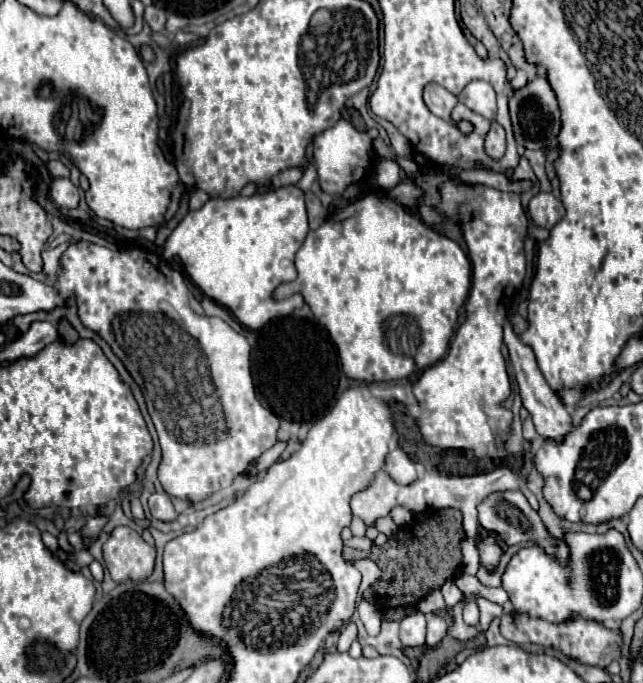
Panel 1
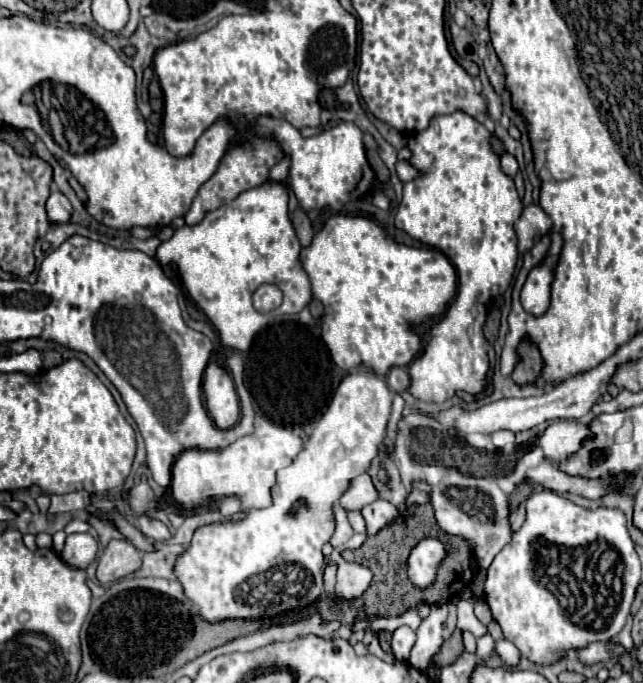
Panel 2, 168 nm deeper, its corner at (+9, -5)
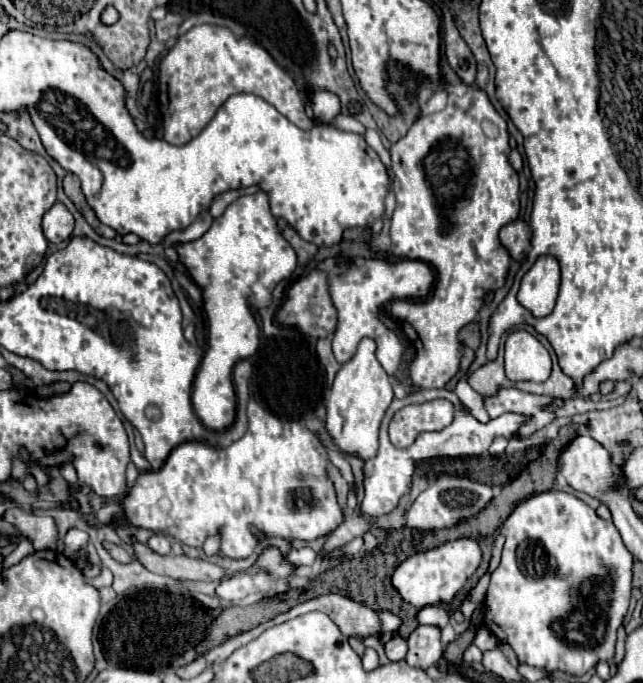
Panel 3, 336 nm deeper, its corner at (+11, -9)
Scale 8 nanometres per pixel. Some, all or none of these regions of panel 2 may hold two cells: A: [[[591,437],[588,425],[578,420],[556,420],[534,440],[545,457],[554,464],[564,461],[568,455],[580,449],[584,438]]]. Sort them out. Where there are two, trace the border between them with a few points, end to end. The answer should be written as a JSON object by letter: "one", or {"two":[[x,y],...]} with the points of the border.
{"A":"one"}

